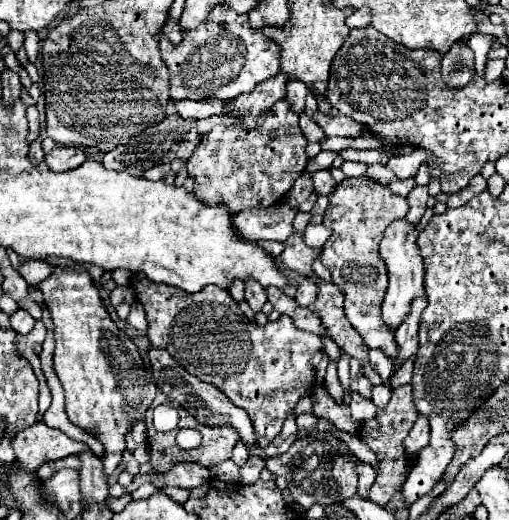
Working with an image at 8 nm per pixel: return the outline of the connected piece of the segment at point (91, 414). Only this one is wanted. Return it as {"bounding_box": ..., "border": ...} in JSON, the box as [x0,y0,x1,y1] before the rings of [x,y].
{"bounding_box":[36,267,156,475],"border":[[[58,267],[48,279],[36,285],[44,293],[44,301],[52,313],[54,323],[54,371],[66,393],[66,415],[76,427],[90,431],[104,445],[104,473],[112,475],[122,461],[126,449],[126,433],[134,427],[136,421],[144,421],[144,415],[154,401],[156,385],[152,383],[152,373],[144,367],[144,361],[138,353],[138,347],[122,333],[116,323],[110,319],[108,311],[102,305],[98,287],[84,269],[62,269]]]}

